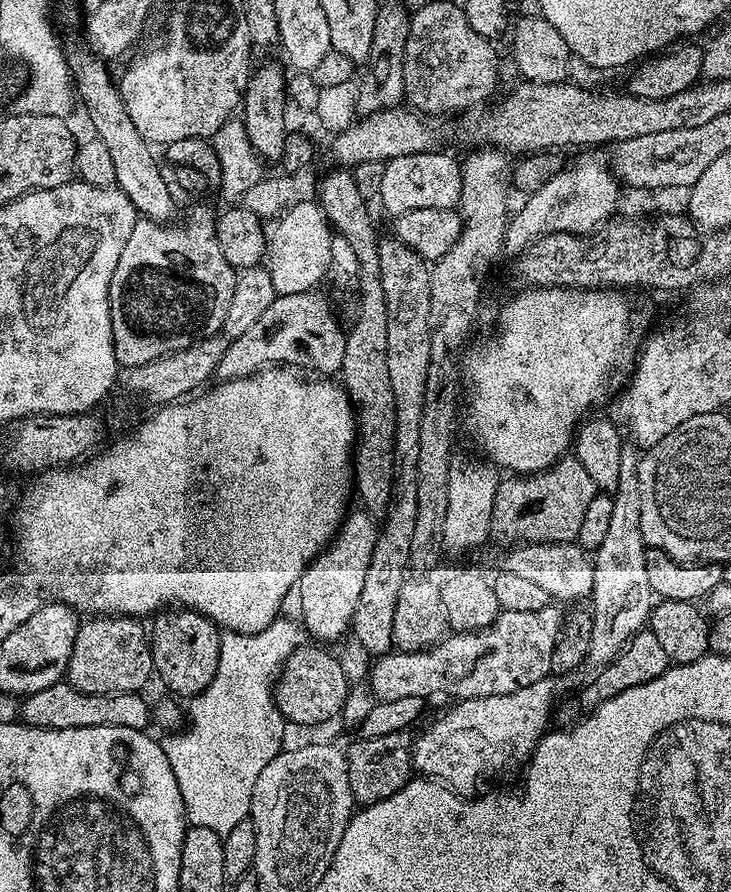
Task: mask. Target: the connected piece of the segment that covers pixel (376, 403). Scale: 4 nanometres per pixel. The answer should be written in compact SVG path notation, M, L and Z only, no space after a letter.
M336 170L328 177L321 179L318 184L318 203L324 212L328 223L335 235L346 238L348 245L355 251L358 258L358 275L355 277L356 292L360 297L356 300L356 321L347 331L346 354L340 367L344 380L342 384L348 397L355 406L357 419L357 439L352 451L352 478L354 488L362 498L361 507L372 519L381 520L385 516L386 507L389 506L390 494L393 490L395 468L393 466L394 428L397 422L397 412L394 406L394 390L391 389L390 370L386 366L386 294L382 294L382 278L378 266L380 245L376 228L372 225L372 212L370 201L362 198L358 191L358 182L354 182L351 171Z

